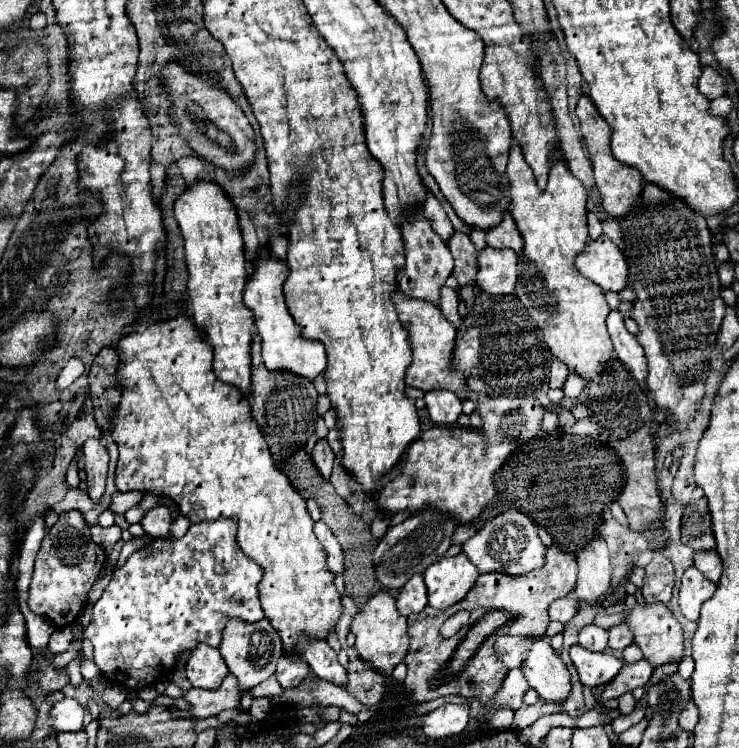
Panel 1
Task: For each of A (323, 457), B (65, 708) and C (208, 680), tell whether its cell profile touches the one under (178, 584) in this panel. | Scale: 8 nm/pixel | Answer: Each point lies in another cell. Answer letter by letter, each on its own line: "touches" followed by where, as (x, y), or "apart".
A: apart
B: apart
C: touches (204, 643)

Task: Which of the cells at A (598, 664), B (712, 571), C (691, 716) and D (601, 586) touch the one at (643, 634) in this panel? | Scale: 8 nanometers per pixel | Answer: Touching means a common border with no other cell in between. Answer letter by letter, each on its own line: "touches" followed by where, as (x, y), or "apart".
A: apart
B: apart
C: apart
D: apart

